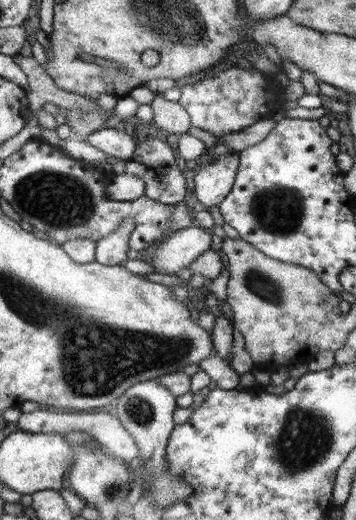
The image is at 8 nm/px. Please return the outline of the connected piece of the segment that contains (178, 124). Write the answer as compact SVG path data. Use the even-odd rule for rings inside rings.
M156 94L151 107L154 112L153 121L160 127L172 134L187 133L191 126L189 113L179 104L163 98L162 94Z

